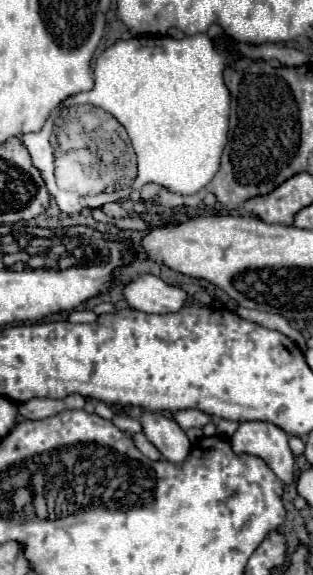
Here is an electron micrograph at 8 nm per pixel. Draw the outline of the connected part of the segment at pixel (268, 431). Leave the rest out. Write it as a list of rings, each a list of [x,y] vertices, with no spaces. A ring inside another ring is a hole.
[[[243,422],[231,436],[231,444],[237,454],[261,456],[281,482],[293,484],[295,456],[287,440],[289,436],[271,422]]]

